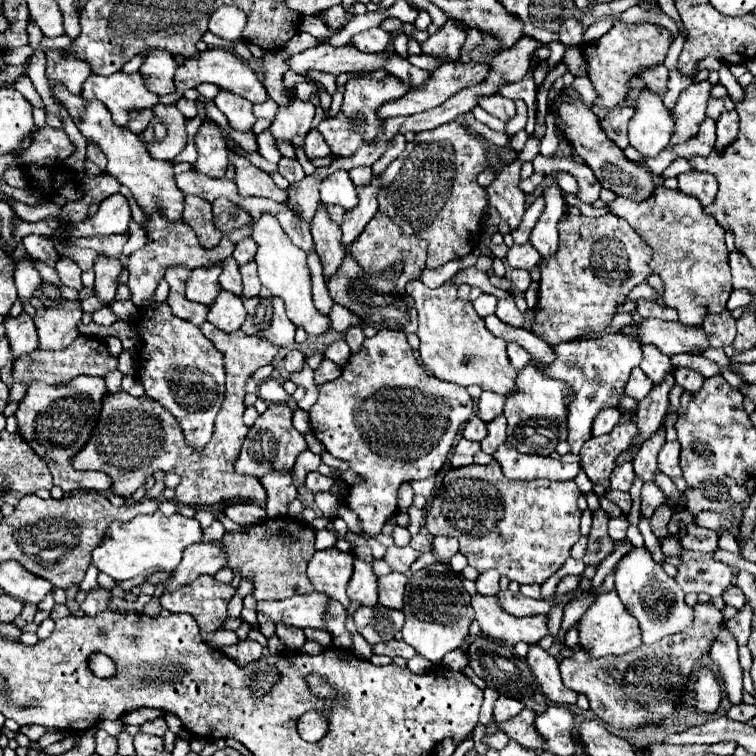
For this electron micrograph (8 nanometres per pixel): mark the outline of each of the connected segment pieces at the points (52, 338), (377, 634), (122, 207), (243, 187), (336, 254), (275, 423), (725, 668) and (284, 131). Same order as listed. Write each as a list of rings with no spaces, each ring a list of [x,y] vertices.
[[[62,300],[62,304],[36,310],[36,326],[40,350],[60,350],[72,344],[80,332],[76,324],[82,318],[82,306],[78,300]]]
[[[376,604],[372,608],[362,606],[352,614],[352,618],[354,618],[358,632],[370,644],[380,644],[380,642],[388,642],[388,640],[396,638],[404,626],[402,612],[384,608],[380,604]]]
[[[112,194],[100,204],[94,216],[86,216],[84,220],[72,224],[70,232],[76,238],[124,234],[128,232],[130,218],[132,218],[132,212],[130,212],[128,200],[122,194]]]
[[[242,156],[232,158],[232,166],[234,166],[234,172],[236,172],[234,184],[236,184],[238,194],[242,198],[246,198],[246,196],[262,196],[262,198],[270,198],[270,200],[276,200],[276,202],[286,202],[286,192],[282,192],[274,184],[270,174],[258,170],[256,166],[252,166]]]
[[[322,202],[316,208],[316,216],[312,218],[310,232],[312,232],[314,244],[316,244],[316,252],[320,256],[320,262],[324,266],[324,276],[330,276],[332,272],[336,272],[336,268],[344,260],[344,246],[340,240],[342,238],[340,226],[336,226],[330,220]]]
[[[270,404],[268,410],[260,414],[256,424],[248,430],[242,452],[236,460],[236,470],[242,474],[256,476],[256,478],[264,476],[264,472],[270,472],[270,470],[290,472],[298,454],[304,452],[306,448],[308,446],[306,446],[304,436],[292,424],[292,410],[288,408],[288,404]]]
[[[724,626],[710,650],[710,658],[718,666],[722,688],[728,700],[732,704],[742,704],[744,688],[742,688],[742,666],[738,662],[738,644],[736,640],[732,640],[732,636],[728,636],[728,630]]]
[[[288,70],[284,74],[284,90],[288,96],[288,106],[278,108],[276,118],[272,120],[270,132],[274,138],[290,140],[296,134],[308,134],[308,130],[310,130],[316,108],[312,102],[304,102],[296,96],[294,90],[296,90],[298,82],[311,82],[311,80],[306,76],[292,72],[292,70]]]

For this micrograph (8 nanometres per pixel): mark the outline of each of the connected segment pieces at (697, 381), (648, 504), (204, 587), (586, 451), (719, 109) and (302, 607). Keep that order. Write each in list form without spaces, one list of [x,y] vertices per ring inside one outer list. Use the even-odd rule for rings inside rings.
[[[678,368],[674,372],[674,378],[676,378],[676,384],[680,384],[688,392],[700,390],[700,386],[704,382],[704,378],[696,370],[690,370],[690,368]]]
[[[646,482],[644,484],[644,488],[642,488],[642,506],[640,508],[642,508],[646,518],[650,518],[654,514],[654,510],[664,504],[664,500],[666,500],[666,496],[662,494],[662,490],[656,482]]]
[[[198,576],[194,582],[160,596],[162,608],[170,612],[186,612],[194,616],[206,632],[216,632],[226,620],[226,606],[232,598],[232,586],[220,584],[212,576]]]
[[[636,424],[616,425],[610,434],[592,437],[580,450],[580,466],[586,476],[604,488],[608,488],[608,476],[614,470],[616,456],[630,448],[632,438],[636,438]]]
[[[710,98],[708,100],[708,118],[712,118],[714,122],[720,118],[720,114],[726,110],[726,106],[724,106],[724,100],[722,98]]]
[[[312,592],[306,596],[292,596],[288,600],[278,602],[258,602],[258,612],[268,614],[274,622],[284,622],[300,628],[314,628],[314,630],[326,630],[326,606],[328,606],[328,594],[324,592]]]

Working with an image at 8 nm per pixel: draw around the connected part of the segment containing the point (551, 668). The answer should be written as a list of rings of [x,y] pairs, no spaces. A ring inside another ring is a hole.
[[[534,644],[534,646],[530,646],[530,654],[528,654],[526,662],[530,664],[530,668],[532,668],[534,676],[538,678],[542,692],[546,694],[548,700],[558,702],[558,704],[576,704],[578,694],[564,688],[560,672],[558,672],[558,660],[554,656],[550,656],[546,650],[542,650]]]

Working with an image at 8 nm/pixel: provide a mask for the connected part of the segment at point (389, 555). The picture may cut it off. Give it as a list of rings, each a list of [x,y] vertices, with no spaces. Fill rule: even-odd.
[[[392,546],[386,550],[386,556],[384,560],[390,564],[390,568],[394,572],[408,572],[412,562],[414,562],[419,556],[420,552],[406,546],[406,548],[398,548],[398,546]]]

